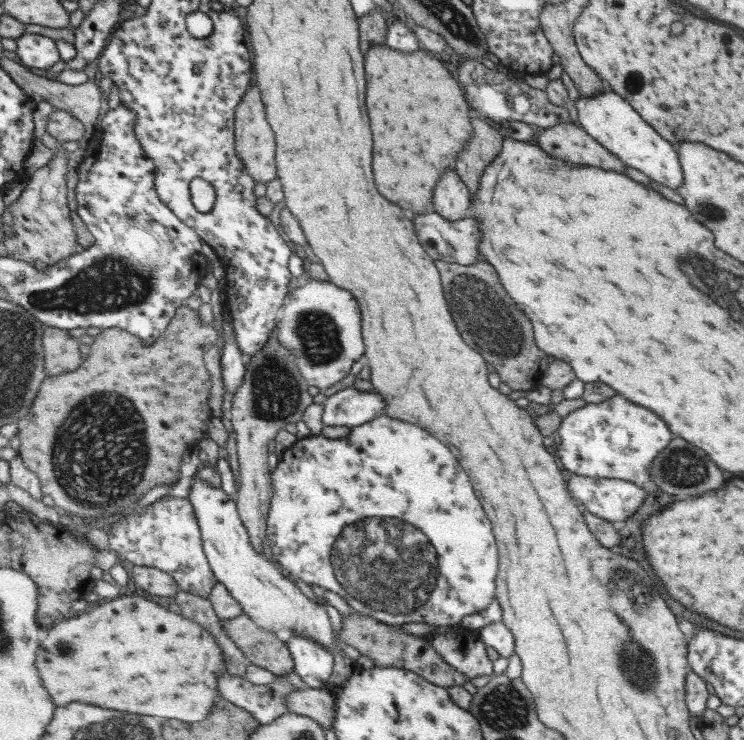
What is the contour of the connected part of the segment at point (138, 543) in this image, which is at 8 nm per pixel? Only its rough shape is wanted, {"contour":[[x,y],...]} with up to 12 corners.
{"contour":[[189,497],[111,524],[118,558],[209,598],[218,583]]}

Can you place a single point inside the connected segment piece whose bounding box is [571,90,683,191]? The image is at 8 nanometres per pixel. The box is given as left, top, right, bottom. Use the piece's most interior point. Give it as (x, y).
(605, 117)

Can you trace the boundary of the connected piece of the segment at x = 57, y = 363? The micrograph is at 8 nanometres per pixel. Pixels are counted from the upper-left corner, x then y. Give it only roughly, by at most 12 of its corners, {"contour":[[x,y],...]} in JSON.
{"contour":[[45,328],[49,376],[78,370],[81,342],[67,330]]}

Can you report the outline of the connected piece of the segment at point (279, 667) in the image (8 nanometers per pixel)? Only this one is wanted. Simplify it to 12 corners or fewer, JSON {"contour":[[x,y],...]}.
{"contour":[[245,613],[222,624],[249,663],[278,676],[296,664],[286,638]]}

